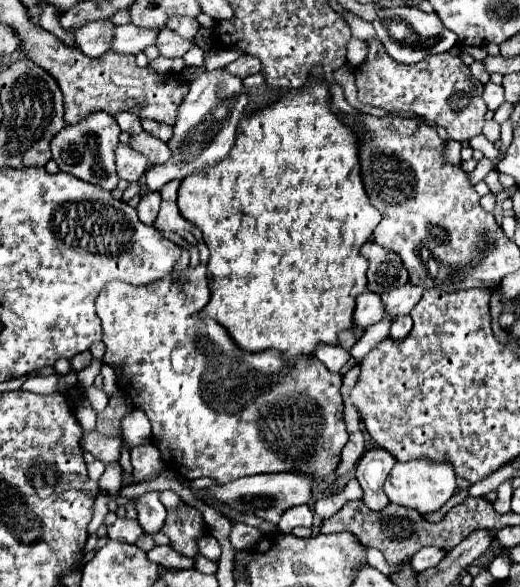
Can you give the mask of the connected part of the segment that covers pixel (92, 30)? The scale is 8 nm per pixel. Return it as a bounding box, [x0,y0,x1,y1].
[74,20,114,58]

